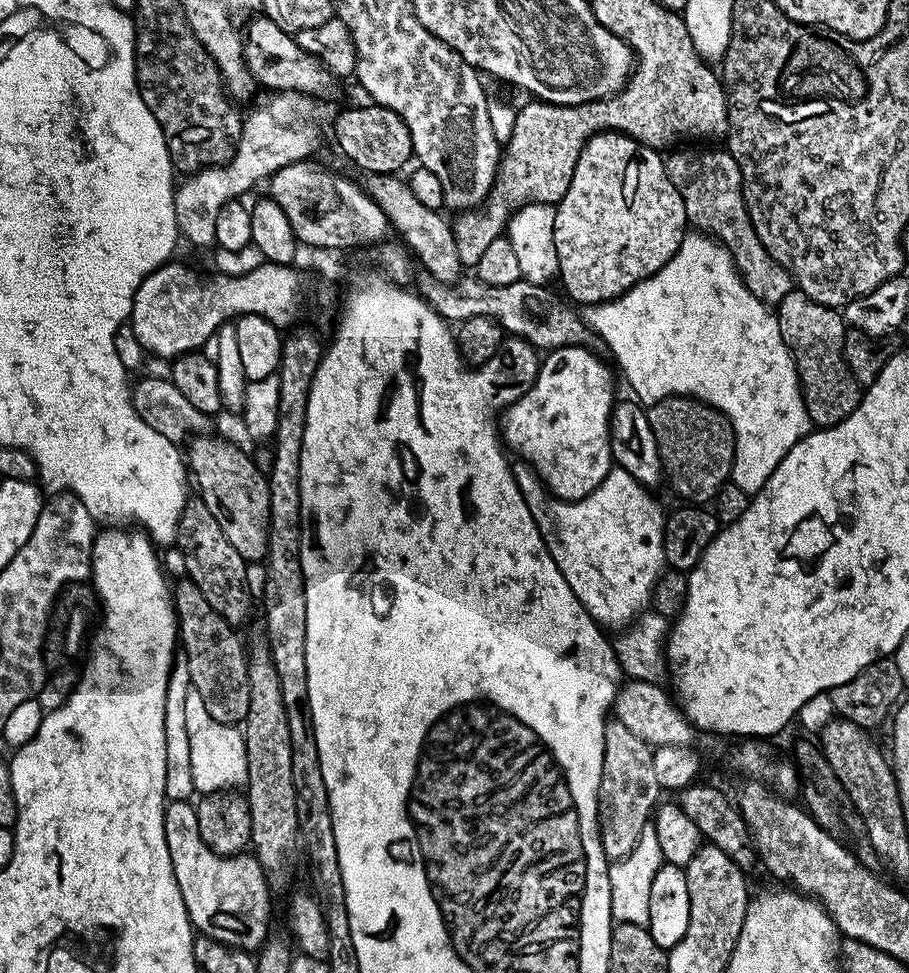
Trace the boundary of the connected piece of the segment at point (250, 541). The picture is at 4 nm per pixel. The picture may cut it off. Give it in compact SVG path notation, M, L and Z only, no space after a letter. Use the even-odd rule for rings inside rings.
M196 434L187 441L186 468L198 491L198 498L206 502L214 514L222 534L230 538L230 546L242 554L245 562L263 561L268 550L268 519L270 518L270 490L267 475L239 448L213 434Z

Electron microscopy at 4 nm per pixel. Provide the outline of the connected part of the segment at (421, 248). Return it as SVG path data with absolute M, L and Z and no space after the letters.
M396 174L390 176L369 175L366 191L384 211L385 221L391 227L392 224L396 227L397 234L395 235L407 245L422 266L424 263L425 268L423 266L423 269L429 275L438 278L438 282L455 284L457 280L461 279L462 265L451 223L447 219L444 221L437 209L422 206L422 202L418 202L418 198L412 192L411 183L404 181L403 184L400 179L401 177Z

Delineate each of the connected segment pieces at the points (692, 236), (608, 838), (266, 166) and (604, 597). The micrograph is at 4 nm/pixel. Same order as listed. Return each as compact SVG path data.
M692 230L685 235L683 242L678 246L674 258L662 266L650 278L638 282L630 290L626 290L618 298L607 300L601 304L590 304L583 309L582 315L585 324L592 329L597 337L604 339L606 347L612 351L614 359L620 363L620 368L624 371L624 376L628 379L628 384L632 387L631 395L635 397L641 405L651 406L657 404L662 398L667 396L691 396L716 408L719 412L727 416L732 424L732 429L736 431L736 460L732 464L731 483L737 484L742 490L749 494L760 491L760 487L774 474L778 462L798 441L803 440L813 427L813 422L808 417L808 411L804 405L804 394L800 391L800 376L796 372L796 362L792 359L792 351L786 346L784 336L780 332L780 322L777 313L769 305L763 304L750 289L744 285L744 279L736 271L736 263L732 261L732 255L719 240L699 231Z
M612 718L604 726L604 761L600 779L600 841L609 861L622 860L634 850L644 828L657 807L662 789L654 778L653 749L627 726Z
M277 91L269 95L269 100L264 100L249 116L243 117L240 126L240 138L236 142L236 154L227 164L219 166L205 166L198 172L183 177L176 188L174 210L176 211L176 224L180 227L180 236L188 239L192 244L215 245L214 222L218 222L218 210L226 206L226 202L243 197L243 192L248 192L259 180L267 181L269 177L300 160L307 160L312 151L320 144L320 124L316 119L320 116L320 108L311 95L300 92Z
M520 466L515 469L516 481L526 498L526 506L530 506L530 514L534 518L534 522L539 526L540 533L544 536L544 542L548 545L548 553L554 558L554 562L558 566L558 570L566 578L566 582L570 586L570 590L574 590L574 594L578 598L578 602L582 602L582 606L586 611L595 618L597 624L605 629L620 628L616 630L624 630L633 622L639 621L645 615L646 609L653 603L656 585L660 583L666 572L664 563L664 521L666 519L665 509L660 509L658 501L652 497L653 493L645 488L643 484L638 482L638 478L634 478L634 474L630 474L626 469L613 466L606 474L606 478L602 478L602 482L598 482L598 486L590 494L586 494L586 498L574 500L571 502L551 502L548 505L548 499L545 489L542 487L541 481L538 479L535 471L528 466Z

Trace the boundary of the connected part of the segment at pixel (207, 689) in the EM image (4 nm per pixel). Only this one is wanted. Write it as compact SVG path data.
M181 578L174 584L174 603L176 606L176 622L178 625L178 644L182 649L182 657L189 664L189 682L191 687L202 694L202 702L206 702L206 710L223 724L239 725L248 717L250 710L250 682L248 681L248 658L246 648L240 645L236 638L233 625L224 621L222 617L206 602L202 590L194 586L194 582L187 578Z

